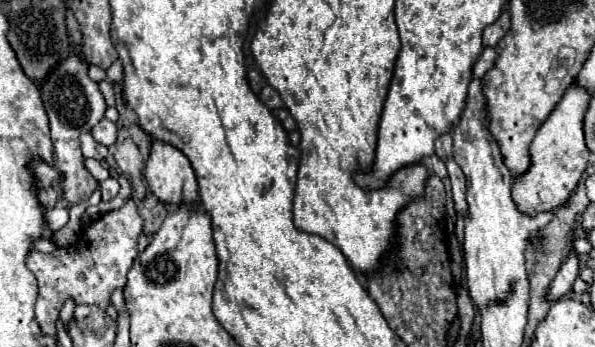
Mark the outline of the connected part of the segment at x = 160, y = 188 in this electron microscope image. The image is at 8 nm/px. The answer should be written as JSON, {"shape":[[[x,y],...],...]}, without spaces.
{"shape":[[[153,142],[151,156],[145,168],[145,180],[151,194],[157,196],[161,204],[197,204],[197,180],[195,172],[177,148]]]}

